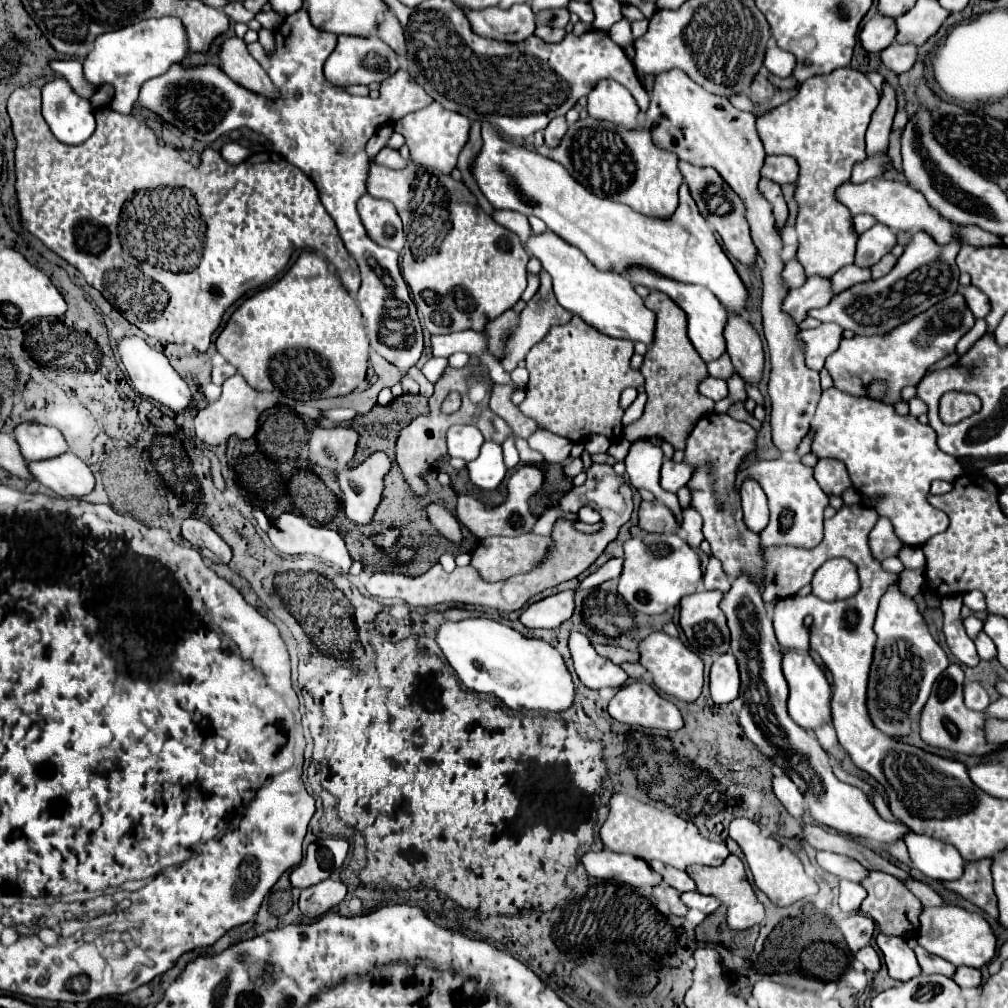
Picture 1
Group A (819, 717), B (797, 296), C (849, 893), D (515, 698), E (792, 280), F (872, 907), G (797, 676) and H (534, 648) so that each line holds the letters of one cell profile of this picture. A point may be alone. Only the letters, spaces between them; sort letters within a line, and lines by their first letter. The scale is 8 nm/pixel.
A G
B
C
D H
E
F

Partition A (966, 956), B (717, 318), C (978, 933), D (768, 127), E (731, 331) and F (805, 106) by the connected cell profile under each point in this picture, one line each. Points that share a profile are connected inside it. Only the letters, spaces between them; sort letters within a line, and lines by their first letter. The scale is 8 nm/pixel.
A C
B
D F
E

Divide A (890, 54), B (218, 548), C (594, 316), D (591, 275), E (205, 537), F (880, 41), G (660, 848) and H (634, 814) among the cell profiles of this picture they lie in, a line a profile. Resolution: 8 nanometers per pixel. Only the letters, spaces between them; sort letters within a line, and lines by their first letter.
A
B E
C D
F
G H

